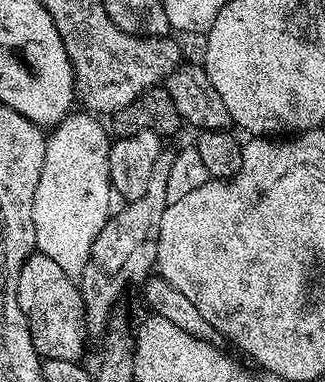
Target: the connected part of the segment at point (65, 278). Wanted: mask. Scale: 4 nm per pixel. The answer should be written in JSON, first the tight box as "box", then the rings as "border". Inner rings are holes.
{"box":[18,251,86,361],"border":[[[39,251],[28,256],[18,275],[18,303],[28,320],[30,339],[41,358],[67,361],[83,358],[86,326],[80,286],[54,259]]]}

